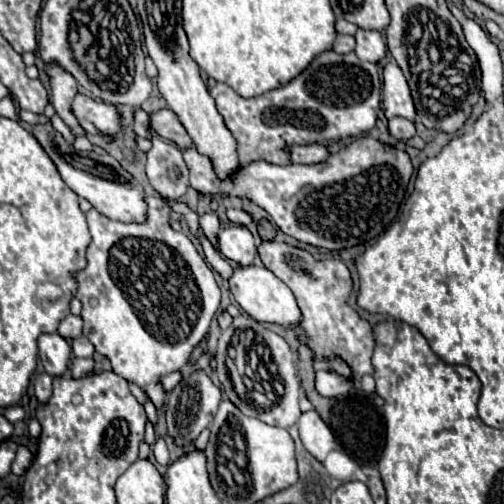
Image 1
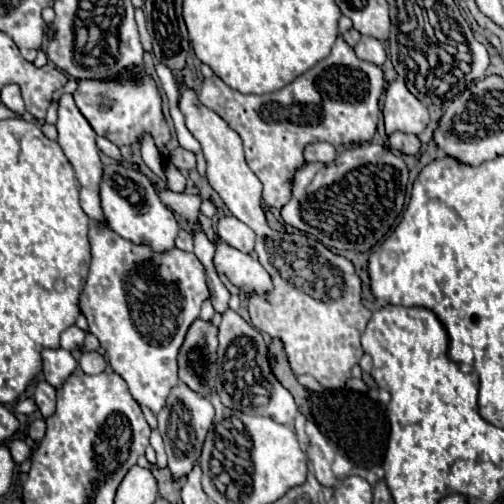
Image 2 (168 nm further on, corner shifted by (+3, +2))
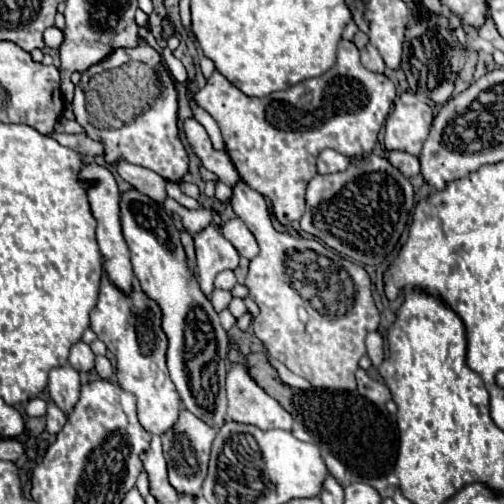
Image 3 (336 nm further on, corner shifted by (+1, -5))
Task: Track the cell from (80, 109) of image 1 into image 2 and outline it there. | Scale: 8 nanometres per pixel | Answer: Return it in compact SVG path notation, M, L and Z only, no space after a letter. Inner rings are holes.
M144 74L140 80L136 80L136 84L132 84L132 80L116 80L116 84L112 84L112 80L80 80L72 96L94 132L98 136L110 138L116 146L130 146L140 142L144 134L152 136L160 152L170 142L170 128L162 114L160 92L150 74Z

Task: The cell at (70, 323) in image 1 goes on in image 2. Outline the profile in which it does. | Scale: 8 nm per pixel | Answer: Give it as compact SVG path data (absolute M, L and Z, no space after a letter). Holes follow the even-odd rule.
M70 326L68 330L62 332L62 340L60 340L60 346L68 352L80 352L82 346L84 346L84 338L86 338L86 332L82 332L78 326Z

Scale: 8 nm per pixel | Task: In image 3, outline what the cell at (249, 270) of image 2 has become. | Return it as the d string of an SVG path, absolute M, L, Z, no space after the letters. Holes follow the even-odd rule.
M212 225L206 227L206 231L194 235L194 247L196 247L198 277L202 291L206 291L206 279L214 279L220 271L226 269L234 271L238 267L240 261L238 251Z

